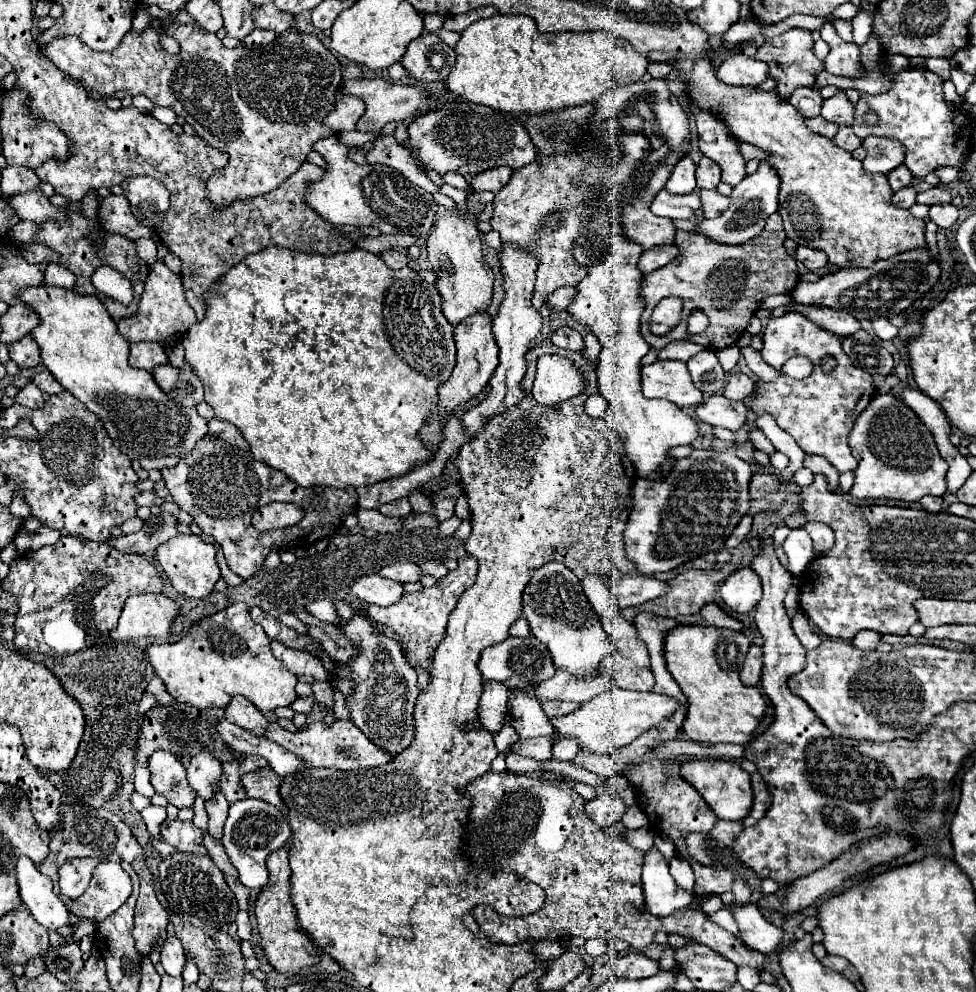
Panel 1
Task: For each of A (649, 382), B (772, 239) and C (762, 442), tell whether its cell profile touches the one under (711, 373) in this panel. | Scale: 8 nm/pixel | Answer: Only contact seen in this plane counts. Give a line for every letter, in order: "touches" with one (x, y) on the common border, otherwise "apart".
A: touches (691, 379)
B: touches (710, 348)
C: apart

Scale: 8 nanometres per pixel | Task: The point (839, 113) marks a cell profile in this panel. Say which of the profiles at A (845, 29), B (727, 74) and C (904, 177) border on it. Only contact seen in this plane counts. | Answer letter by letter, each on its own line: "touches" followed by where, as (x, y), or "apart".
A: apart
B: apart
C: apart

